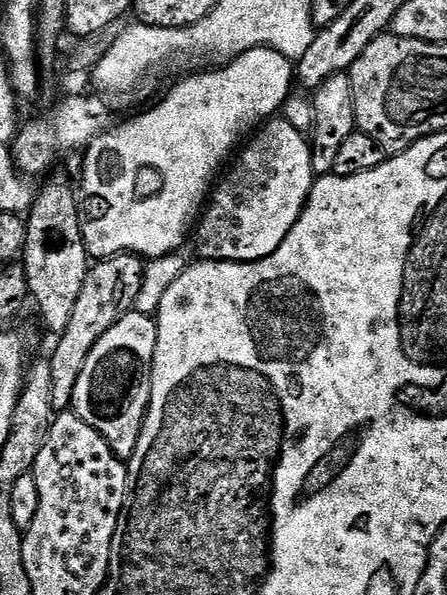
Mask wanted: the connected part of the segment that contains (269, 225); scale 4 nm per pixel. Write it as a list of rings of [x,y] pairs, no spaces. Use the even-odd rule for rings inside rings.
[[[277,116],[266,121],[244,143],[240,154],[241,159],[233,167],[231,167],[232,165],[228,167],[229,175],[225,179],[222,177],[216,183],[215,189],[210,193],[207,205],[196,223],[196,257],[198,259],[207,262],[258,262],[261,258],[271,256],[271,252],[275,252],[279,248],[279,244],[283,244],[287,232],[291,232],[291,228],[299,220],[301,209],[309,198],[315,181],[311,164],[311,146],[306,135],[292,127],[284,117]]]

